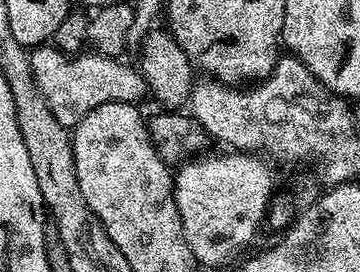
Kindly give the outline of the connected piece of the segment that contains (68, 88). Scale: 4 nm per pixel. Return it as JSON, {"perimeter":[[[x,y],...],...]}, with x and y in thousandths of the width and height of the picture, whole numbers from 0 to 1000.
{"perimeter":[[[139,154],[108,162],[81,210],[100,316],[122,346],[156,449],[189,478],[203,478],[247,412],[267,404],[267,390],[289,390],[300,375],[383,382],[403,353],[408,364],[406,294],[375,239],[369,250],[347,235],[347,217],[275,206],[258,184],[236,199],[169,191]]]}

